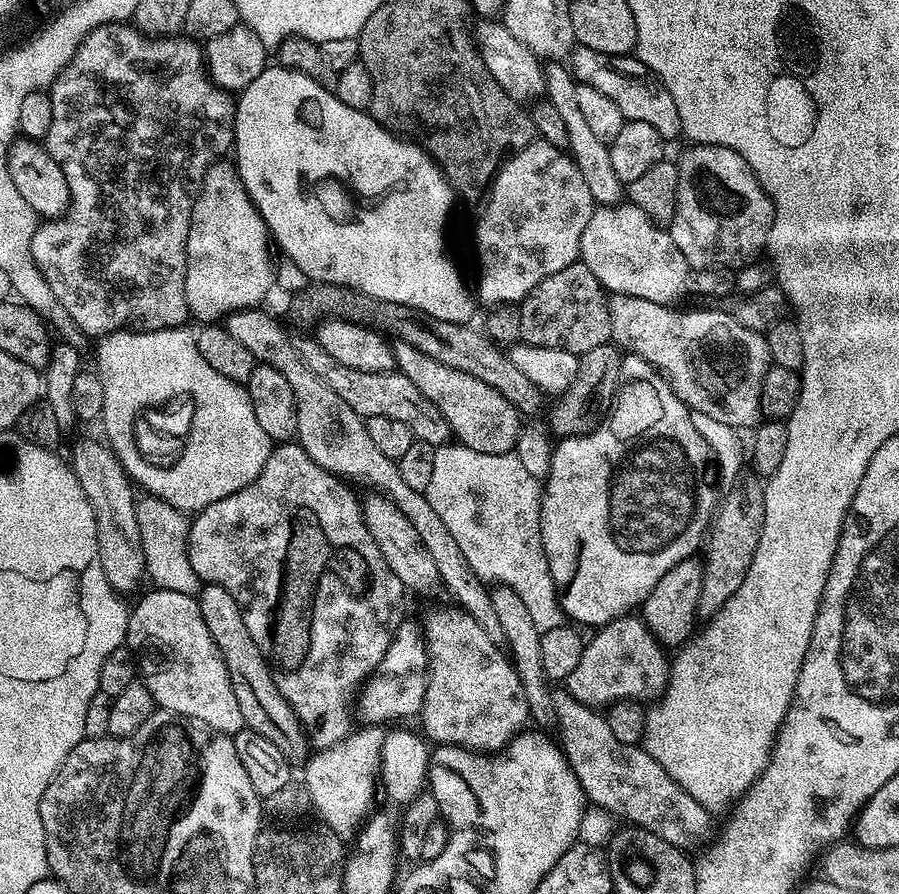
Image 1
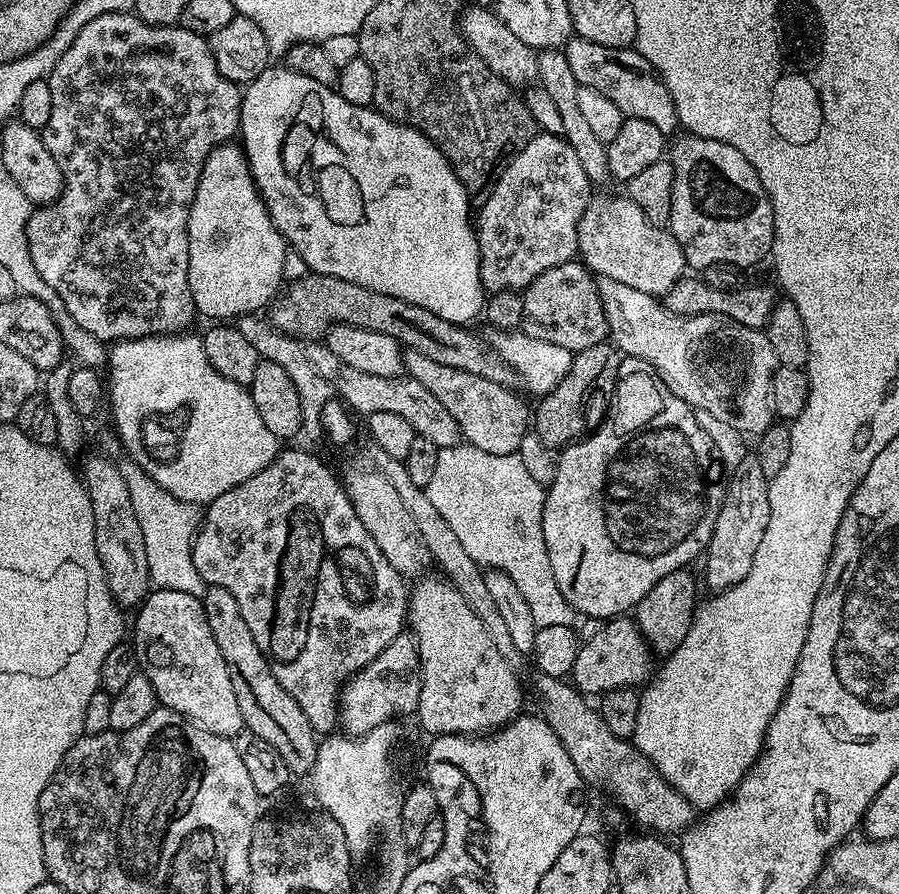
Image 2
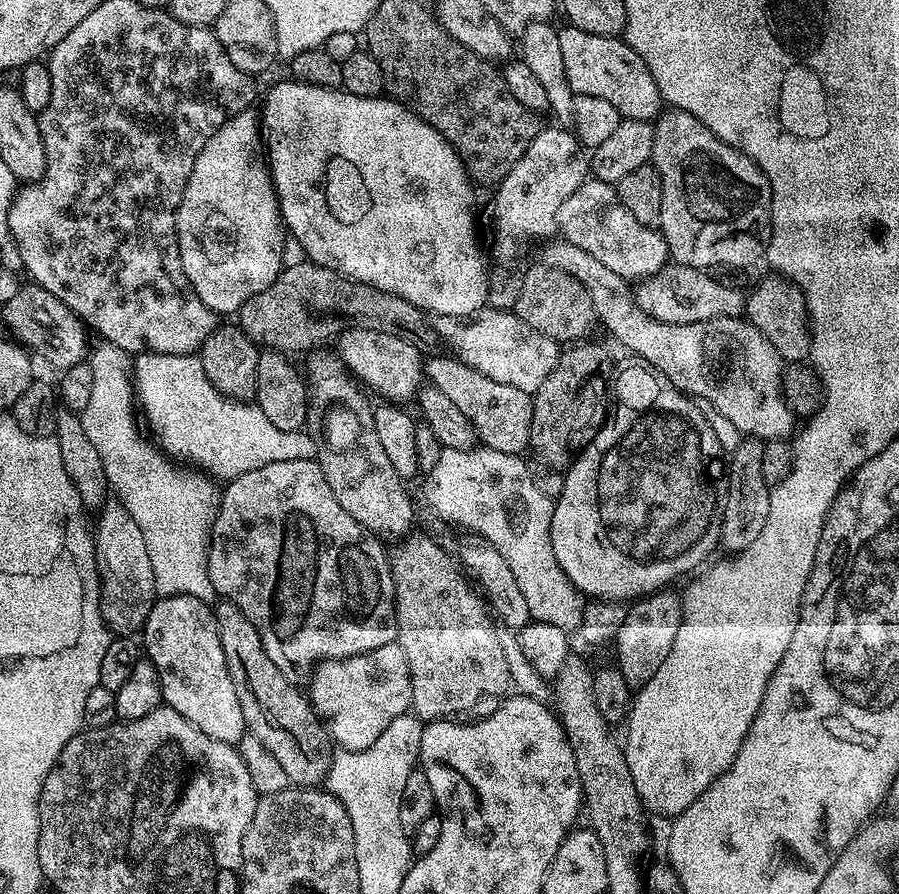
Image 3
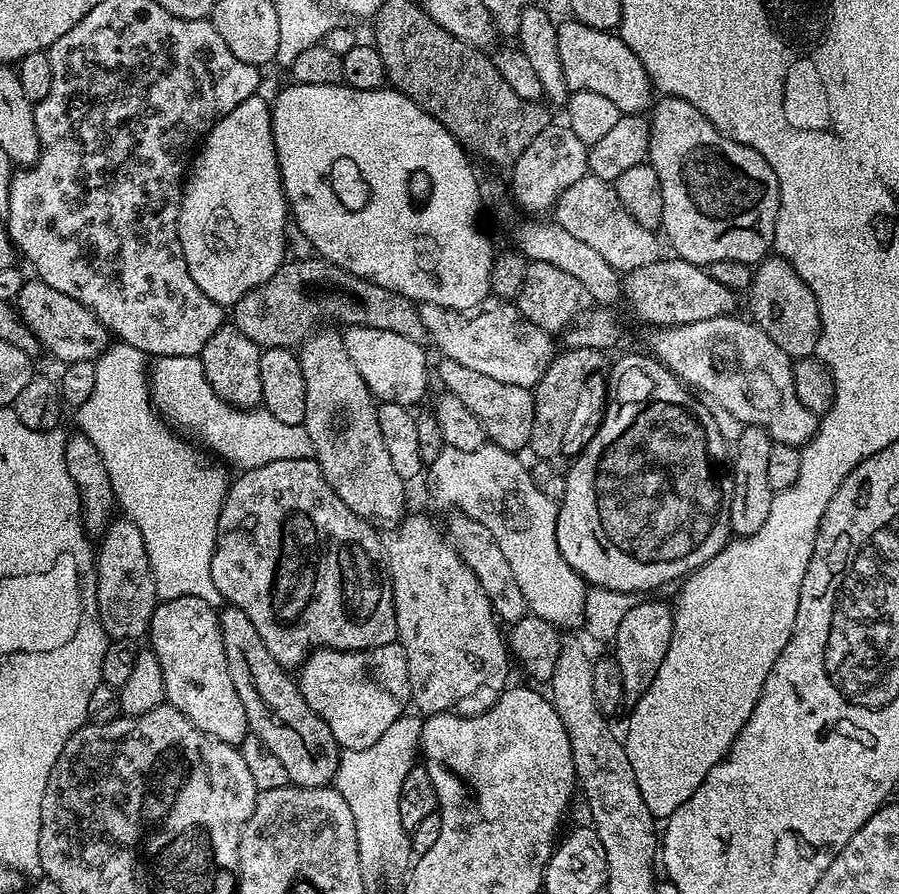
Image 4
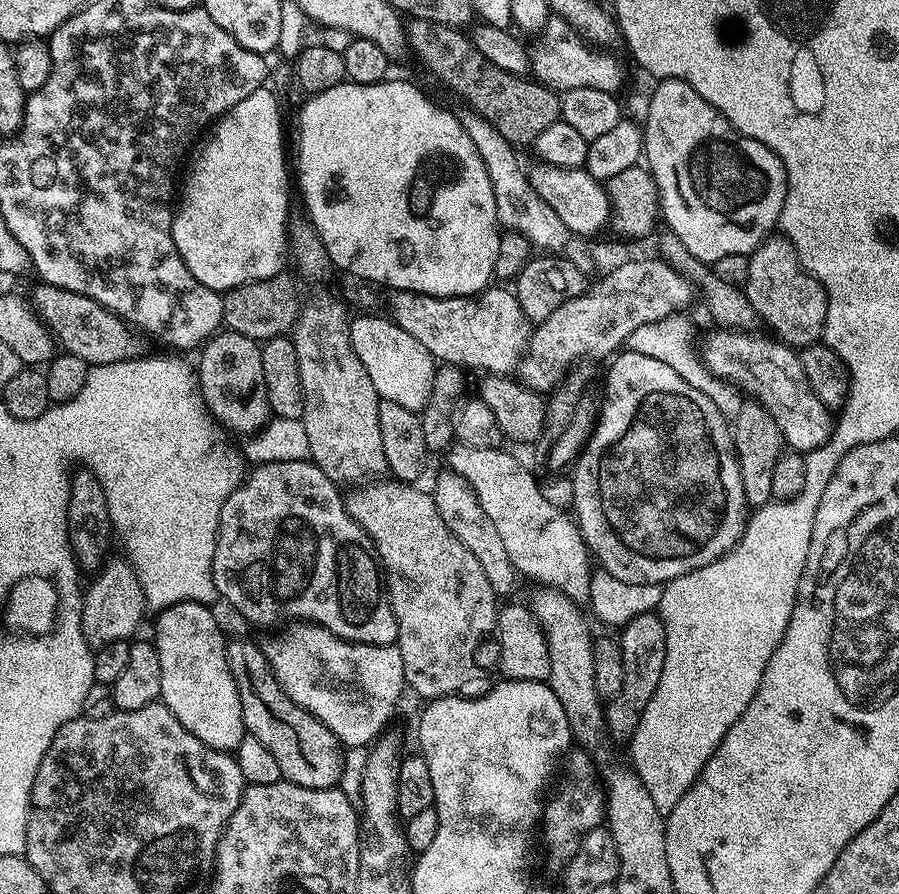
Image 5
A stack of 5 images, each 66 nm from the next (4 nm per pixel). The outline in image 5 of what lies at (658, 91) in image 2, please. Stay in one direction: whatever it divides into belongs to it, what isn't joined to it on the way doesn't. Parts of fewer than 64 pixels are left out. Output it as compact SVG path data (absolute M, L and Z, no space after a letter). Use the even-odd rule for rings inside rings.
M559 18L549 19L540 39L540 49L534 52L534 76L539 83L546 84L553 90L589 88L619 93L619 88L624 84L624 68L618 57L608 53L611 51L593 46L578 36L565 20Z

